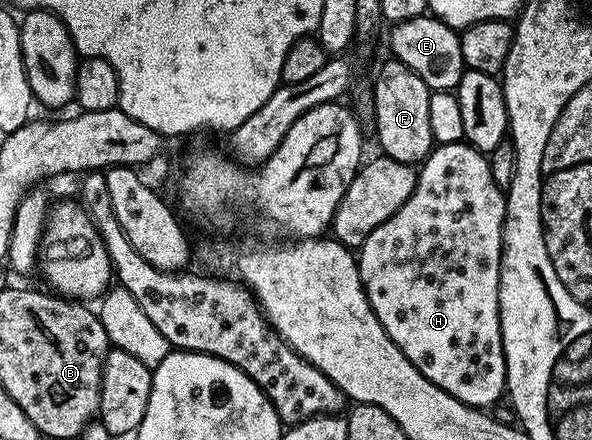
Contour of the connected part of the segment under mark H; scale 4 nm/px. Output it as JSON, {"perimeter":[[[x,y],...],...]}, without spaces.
{"perimeter":[[[466,141],[454,142],[453,144],[445,144],[444,146],[436,145],[431,153],[423,159],[417,170],[415,187],[409,196],[409,200],[405,200],[405,204],[401,204],[401,208],[397,212],[393,212],[393,216],[389,216],[389,220],[385,220],[377,228],[373,228],[373,232],[363,241],[363,245],[358,247],[357,261],[359,263],[359,275],[361,276],[361,284],[365,296],[369,300],[369,304],[373,308],[373,312],[377,316],[377,320],[381,324],[381,328],[385,328],[385,332],[393,340],[393,344],[397,344],[397,348],[401,348],[401,352],[405,352],[407,359],[412,362],[419,371],[421,371],[430,382],[437,384],[437,388],[441,388],[445,392],[449,392],[449,396],[453,396],[457,400],[464,402],[466,406],[476,408],[491,408],[495,401],[503,394],[503,389],[509,386],[507,381],[507,361],[503,355],[503,337],[501,336],[501,324],[499,323],[499,273],[501,272],[501,264],[503,263],[503,221],[507,219],[507,199],[505,197],[504,187],[498,186],[493,180],[493,172],[491,171],[491,163],[488,155],[474,150],[473,147],[467,145]]]}

